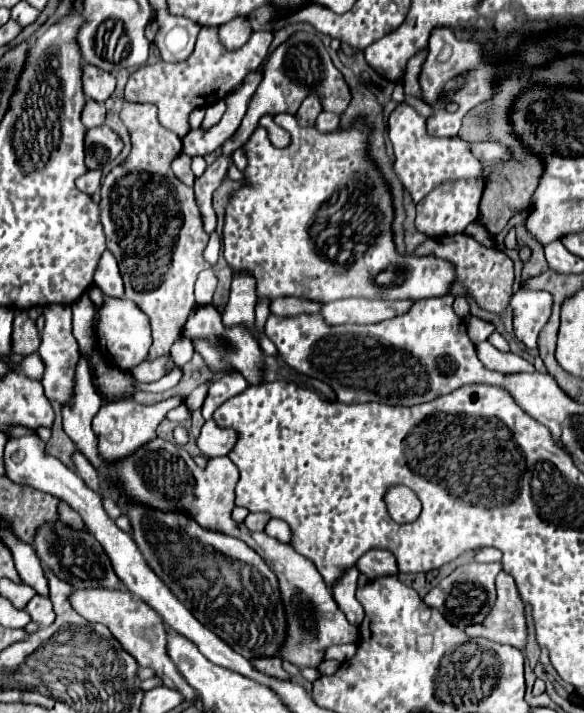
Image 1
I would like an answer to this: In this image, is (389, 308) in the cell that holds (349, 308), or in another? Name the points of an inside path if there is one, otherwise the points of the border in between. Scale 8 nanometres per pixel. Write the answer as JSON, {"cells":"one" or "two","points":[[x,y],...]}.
{"cells":"one","points":[[370,314]]}

